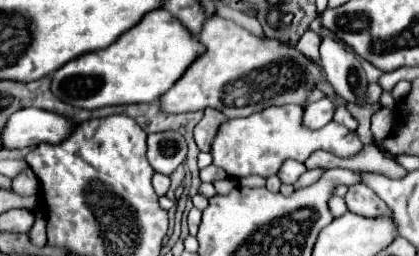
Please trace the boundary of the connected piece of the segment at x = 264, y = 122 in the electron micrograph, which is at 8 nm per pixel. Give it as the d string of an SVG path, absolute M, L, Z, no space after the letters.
M283 105L283 107L269 107L261 113L253 113L243 119L229 119L225 125L219 127L217 137L211 145L213 165L227 171L229 177L241 179L247 175L261 175L271 177L277 175L279 167L285 159L305 161L313 151L325 149L337 157L353 157L363 149L355 131L349 131L343 125L329 123L317 131L305 129L301 125L303 109L299 105Z

